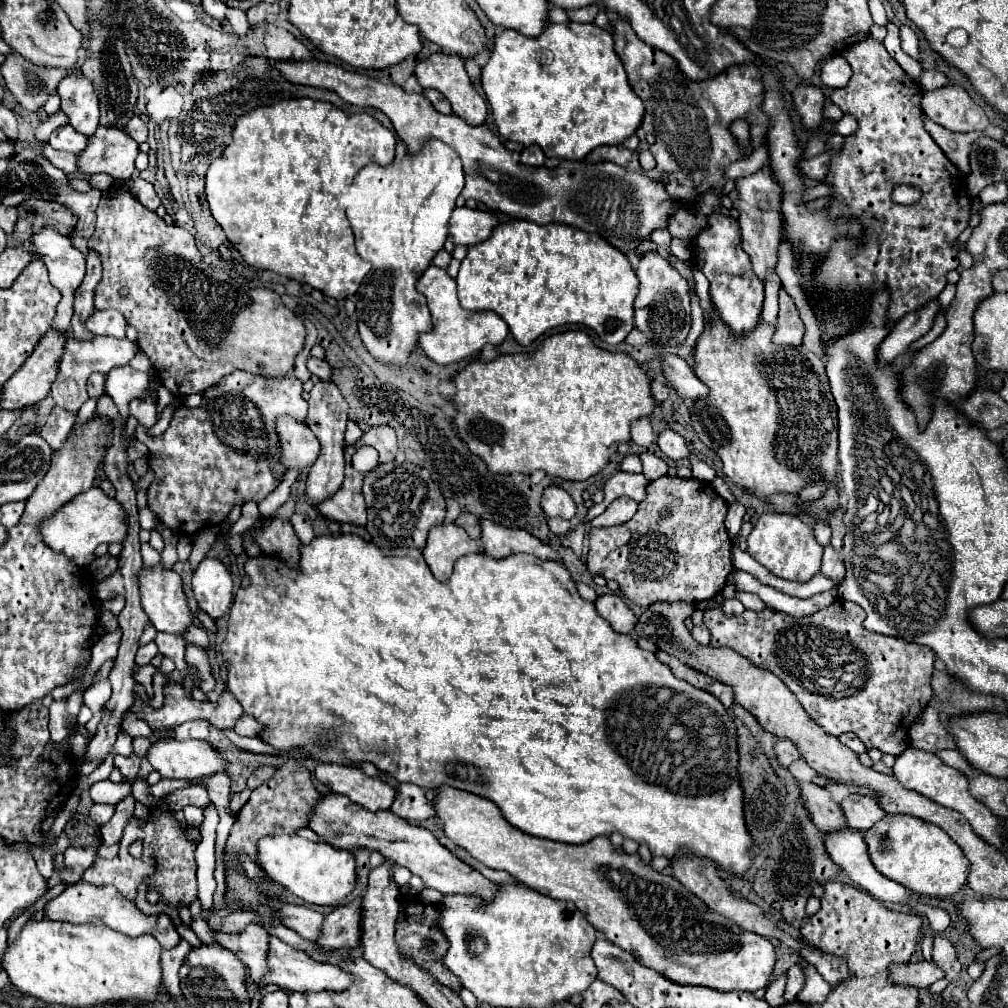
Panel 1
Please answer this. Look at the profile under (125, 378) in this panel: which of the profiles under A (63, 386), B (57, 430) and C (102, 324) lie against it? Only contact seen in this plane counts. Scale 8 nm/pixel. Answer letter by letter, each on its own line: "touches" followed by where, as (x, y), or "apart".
A: touches (116, 367)
B: apart
C: apart

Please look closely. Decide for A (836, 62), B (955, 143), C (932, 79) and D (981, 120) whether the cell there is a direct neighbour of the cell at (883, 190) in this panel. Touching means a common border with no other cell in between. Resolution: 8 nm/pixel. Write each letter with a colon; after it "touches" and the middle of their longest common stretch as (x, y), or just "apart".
A: touches (850, 72)
B: touches (940, 148)
C: touches (919, 85)
D: touches (920, 103)

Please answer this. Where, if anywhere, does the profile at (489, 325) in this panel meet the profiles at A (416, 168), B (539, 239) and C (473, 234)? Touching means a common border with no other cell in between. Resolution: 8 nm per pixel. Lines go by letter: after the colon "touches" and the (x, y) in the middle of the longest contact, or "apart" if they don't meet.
A: touches (427, 306)
B: touches (479, 311)
C: apart

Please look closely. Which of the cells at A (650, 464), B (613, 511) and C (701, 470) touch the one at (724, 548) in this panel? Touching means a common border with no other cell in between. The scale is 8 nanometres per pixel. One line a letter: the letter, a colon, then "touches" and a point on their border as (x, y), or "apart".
A: touches (658, 478)
B: touches (618, 524)
C: touches (701, 480)

